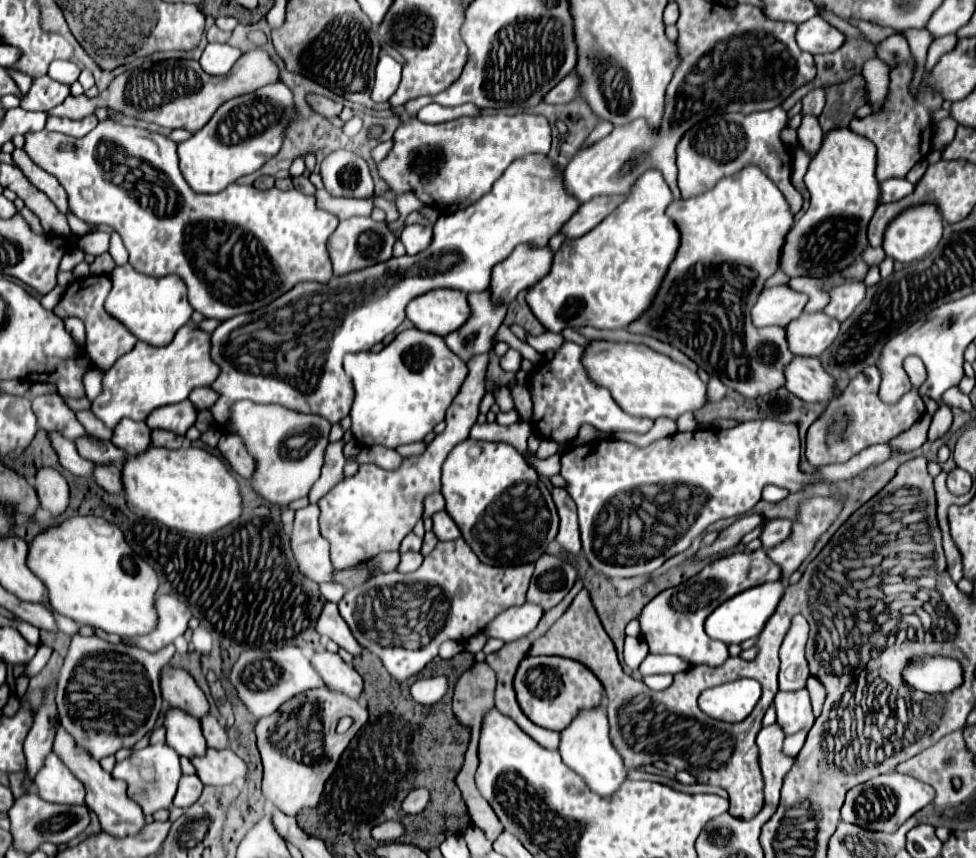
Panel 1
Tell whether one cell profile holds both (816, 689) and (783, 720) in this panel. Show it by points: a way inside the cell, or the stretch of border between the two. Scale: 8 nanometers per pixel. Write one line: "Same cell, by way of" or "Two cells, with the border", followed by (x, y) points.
Two cells, with the border (806, 688), (808, 690), (808, 693), (810, 694), (813, 716), (816, 719)

